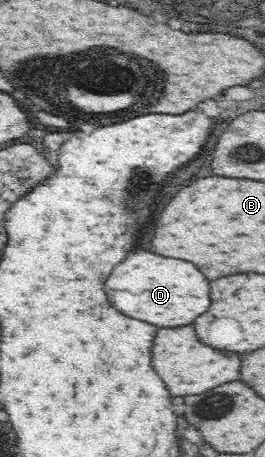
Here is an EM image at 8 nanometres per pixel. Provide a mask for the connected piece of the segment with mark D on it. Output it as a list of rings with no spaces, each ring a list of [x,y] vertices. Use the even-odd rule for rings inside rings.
[[[149,251],[127,253],[117,265],[113,265],[103,283],[103,291],[111,307],[127,317],[151,323],[155,327],[187,325],[193,317],[197,317],[197,313],[205,311],[205,305],[209,305],[207,279],[197,273],[195,265],[189,265],[189,261],[153,255]]]

